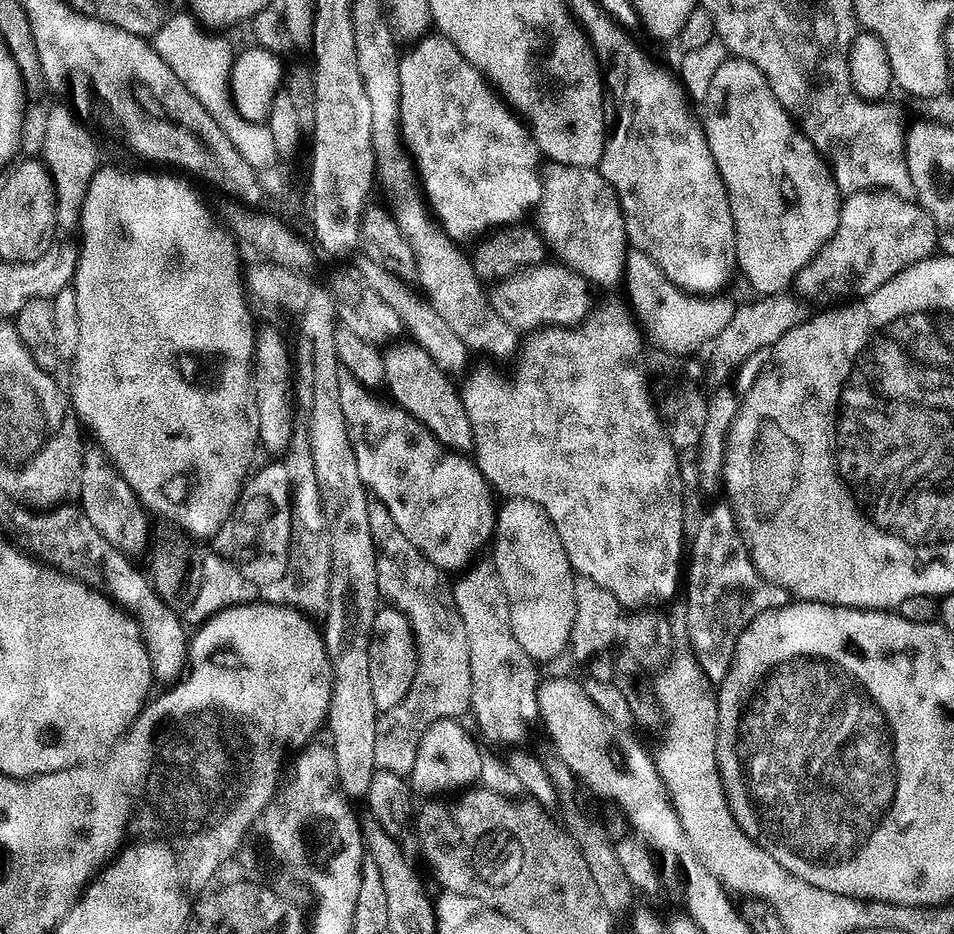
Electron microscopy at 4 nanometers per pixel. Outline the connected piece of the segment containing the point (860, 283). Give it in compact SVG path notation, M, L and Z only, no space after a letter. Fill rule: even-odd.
M883 190L854 192L843 197L840 205L840 221L838 222L838 230L834 230L834 234L822 246L822 250L818 250L818 254L814 254L814 258L811 262L799 272L794 281L794 288L797 293L802 292L806 296L817 296L820 300L832 300L828 302L848 302L853 298L869 296L869 294L874 290L878 290L878 286L882 286L886 282L890 282L890 278L894 278L902 270L906 270L906 266L914 266L914 262L922 262L926 257L933 255L933 253L937 251L937 248L938 241L936 238L934 218L930 218L930 214L915 199L907 200L898 194Z

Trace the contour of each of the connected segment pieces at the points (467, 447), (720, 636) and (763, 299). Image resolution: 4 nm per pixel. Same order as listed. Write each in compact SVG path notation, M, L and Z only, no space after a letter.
M394 346L384 352L383 387L396 399L395 407L411 414L445 448L459 454L471 453L472 427L461 389L452 385L453 377L440 370L426 352L413 351L399 352Z
M728 502L716 504L701 515L695 532L690 536L690 551L686 556L686 592L688 588L688 609L684 612L684 624L688 627L688 644L690 655L700 667L705 678L713 685L724 684L732 659L736 653L740 635L767 608L780 608L789 603L790 593L782 586L770 582L758 574L754 562L748 553L748 545L744 543L736 514Z
M792 294L760 296L752 298L756 300L750 301L749 304L741 303L734 310L734 318L726 322L726 330L718 333L710 345L712 353L708 356L708 368L712 374L713 385L727 385L738 365L746 362L746 358L754 354L754 350L772 348L782 338L782 334L794 330L794 326L808 319L810 309L804 304L799 304L795 298L797 299Z

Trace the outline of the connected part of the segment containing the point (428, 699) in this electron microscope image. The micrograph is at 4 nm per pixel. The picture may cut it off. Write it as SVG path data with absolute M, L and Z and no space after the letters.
M378 502L368 505L370 514L370 534L374 538L376 551L376 585L381 597L391 607L397 608L410 622L416 639L418 650L418 666L414 670L414 682L410 682L410 690L406 690L406 698L393 706L391 710L379 713L376 718L376 733L374 734L374 762L379 770L390 770L390 774L398 774L405 778L411 777L414 770L414 758L418 758L418 750L422 736L430 726L439 720L464 718L469 715L472 707L472 683L470 682L470 641L466 639L466 625L462 623L462 614L458 614L458 606L452 597L452 584L445 573L434 562L430 562L394 526L394 518L386 506Z

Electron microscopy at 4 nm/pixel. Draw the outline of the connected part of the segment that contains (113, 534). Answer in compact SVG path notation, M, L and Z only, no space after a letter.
M88 446L84 449L80 459L79 492L78 507L114 547L123 548L125 552L134 554L134 551L147 543L150 534L149 515L134 494L134 490L130 490L126 478L122 478L120 471L113 466L111 458L99 446Z

